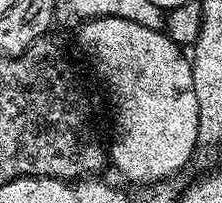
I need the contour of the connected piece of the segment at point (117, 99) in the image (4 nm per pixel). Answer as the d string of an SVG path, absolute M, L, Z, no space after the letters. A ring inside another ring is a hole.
M95 16L87 19L78 28L78 44L86 51L88 59L94 63L94 68L98 71L100 79L106 83L106 88L110 91L110 104L114 107L114 141L108 144L108 160L114 168L126 180L136 180L142 184L145 180L149 182L166 182L174 176L186 163L190 160L190 155L196 152L198 148L198 131L196 130L196 86L192 86L192 70L190 62L185 52L179 45L171 42L165 31L149 28L148 26L140 26L140 22L132 22L128 18L116 18L115 16Z

